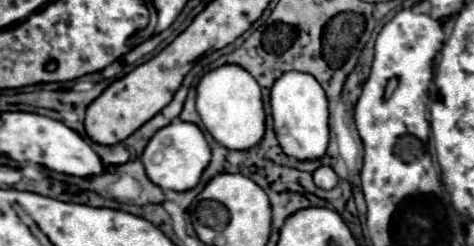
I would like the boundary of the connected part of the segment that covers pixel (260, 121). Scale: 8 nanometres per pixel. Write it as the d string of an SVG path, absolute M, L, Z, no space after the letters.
M221 66L205 74L197 86L197 112L207 132L229 150L249 150L265 136L265 110L257 80L239 66Z

